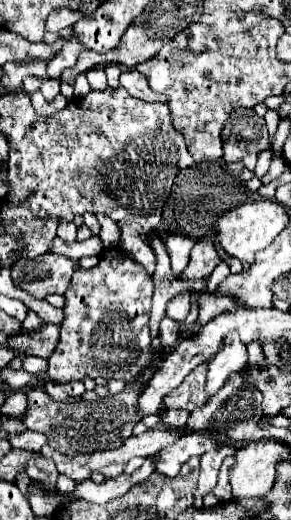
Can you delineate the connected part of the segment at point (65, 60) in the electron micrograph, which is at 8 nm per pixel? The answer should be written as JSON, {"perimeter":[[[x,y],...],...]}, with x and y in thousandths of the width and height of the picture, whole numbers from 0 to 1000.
{"perimeter":[[[237,77],[237,81],[216,88],[216,96],[210,96],[210,100],[182,112],[182,119],[168,123],[168,146],[189,150],[189,154],[203,154],[210,135],[216,135],[216,131],[244,131],[244,127],[258,127],[271,104],[292,100],[292,96],[306,96],[306,92],[292,92],[292,88],[271,85],[271,81]]]}

